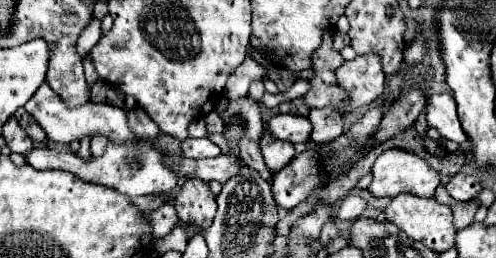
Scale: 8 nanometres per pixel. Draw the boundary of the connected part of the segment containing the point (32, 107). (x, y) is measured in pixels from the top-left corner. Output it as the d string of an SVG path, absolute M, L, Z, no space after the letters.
M41 84L35 92L35 96L31 96L31 100L25 104L25 110L37 120L37 124L49 134L51 140L55 142L63 142L63 144L71 144L73 140L81 140L85 136L95 136L95 134L101 134L101 136L107 136L111 142L115 144L123 144L123 140L141 140L139 136L135 136L131 130L129 130L129 124L127 124L127 112L119 106L113 106L113 104L95 104L95 102L89 102L89 104L83 104L83 106L77 106L77 108L69 108L67 102L57 96L49 84Z

